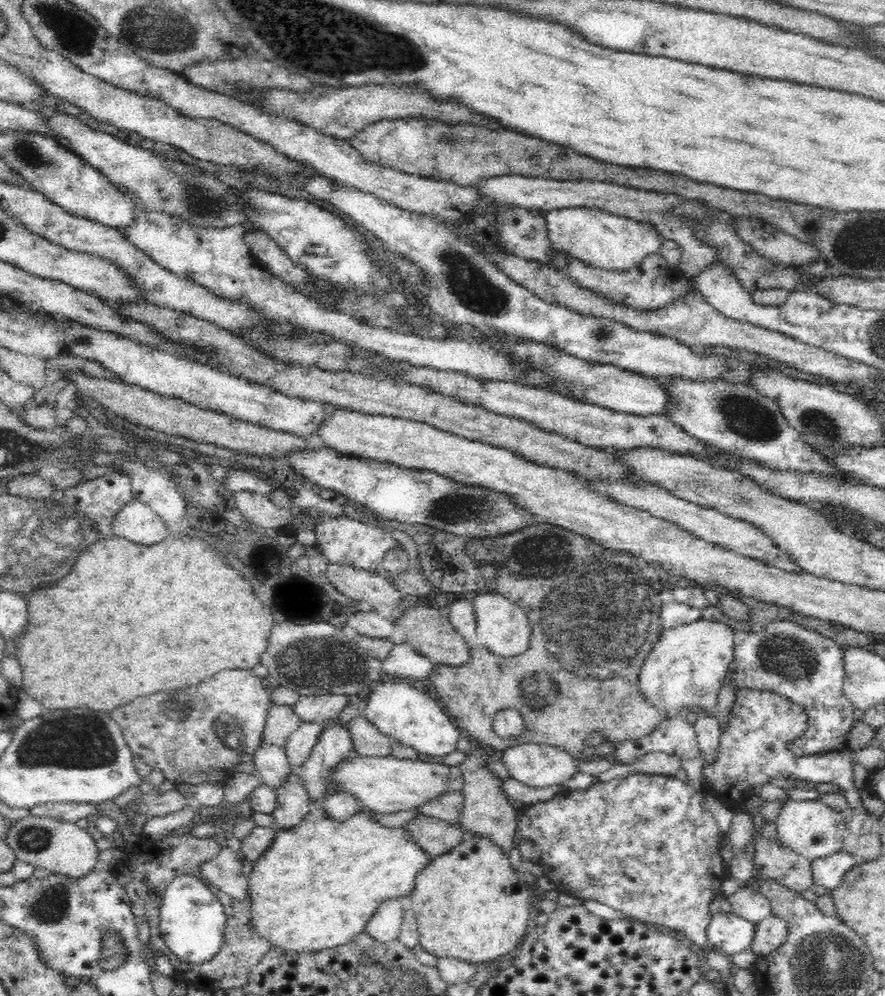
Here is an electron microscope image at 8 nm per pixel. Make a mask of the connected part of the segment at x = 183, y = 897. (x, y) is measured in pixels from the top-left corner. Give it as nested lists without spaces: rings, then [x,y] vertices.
[[[191,875],[178,876],[168,885],[159,918],[164,943],[181,961],[189,964],[211,961],[222,948],[229,925],[223,902],[210,886]]]

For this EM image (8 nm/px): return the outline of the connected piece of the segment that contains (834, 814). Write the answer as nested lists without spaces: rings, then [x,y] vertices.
[[[816,799],[789,800],[784,802],[775,820],[776,840],[784,847],[804,856],[810,861],[846,851],[845,844],[848,814],[828,807]]]

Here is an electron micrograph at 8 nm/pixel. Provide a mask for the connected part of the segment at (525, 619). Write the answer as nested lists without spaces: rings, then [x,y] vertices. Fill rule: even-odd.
[[[479,594],[473,598],[476,609],[476,644],[486,647],[500,657],[520,656],[528,652],[532,627],[529,617],[516,602],[501,594]]]

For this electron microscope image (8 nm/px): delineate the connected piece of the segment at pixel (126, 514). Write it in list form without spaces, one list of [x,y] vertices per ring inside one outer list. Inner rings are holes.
[[[132,500],[125,504],[112,520],[113,535],[136,544],[152,545],[171,536],[168,525],[148,504]]]

